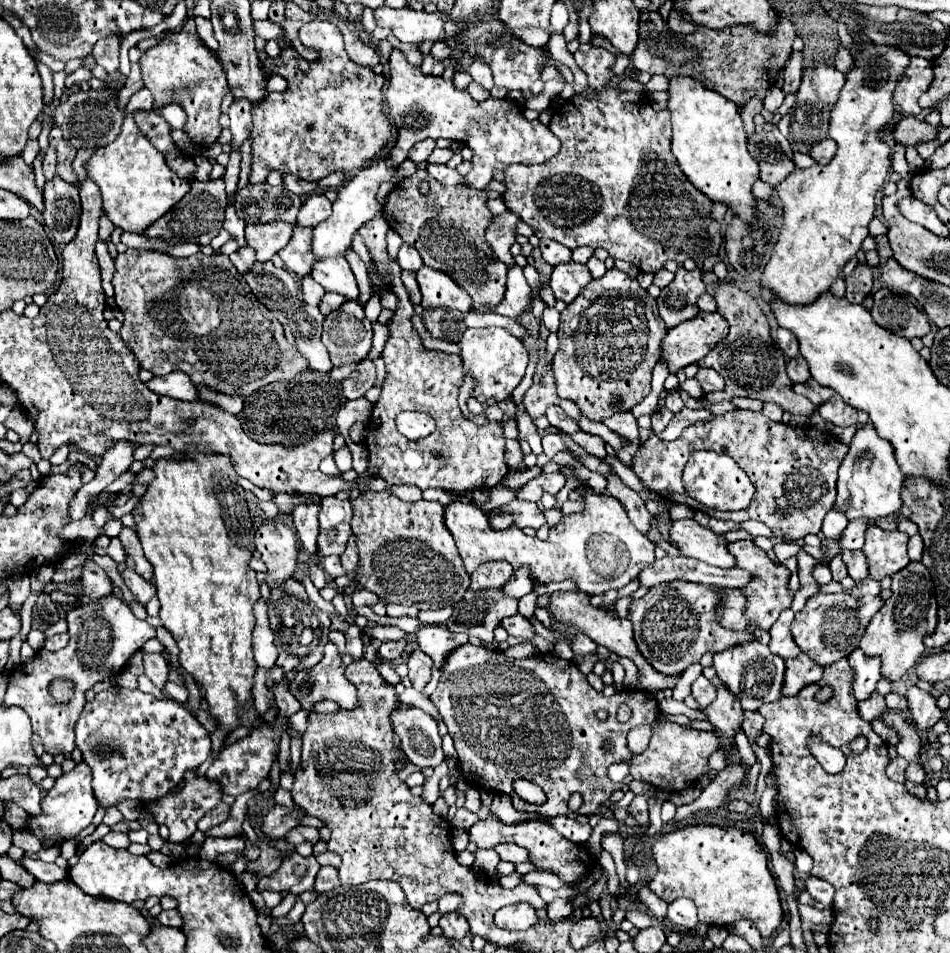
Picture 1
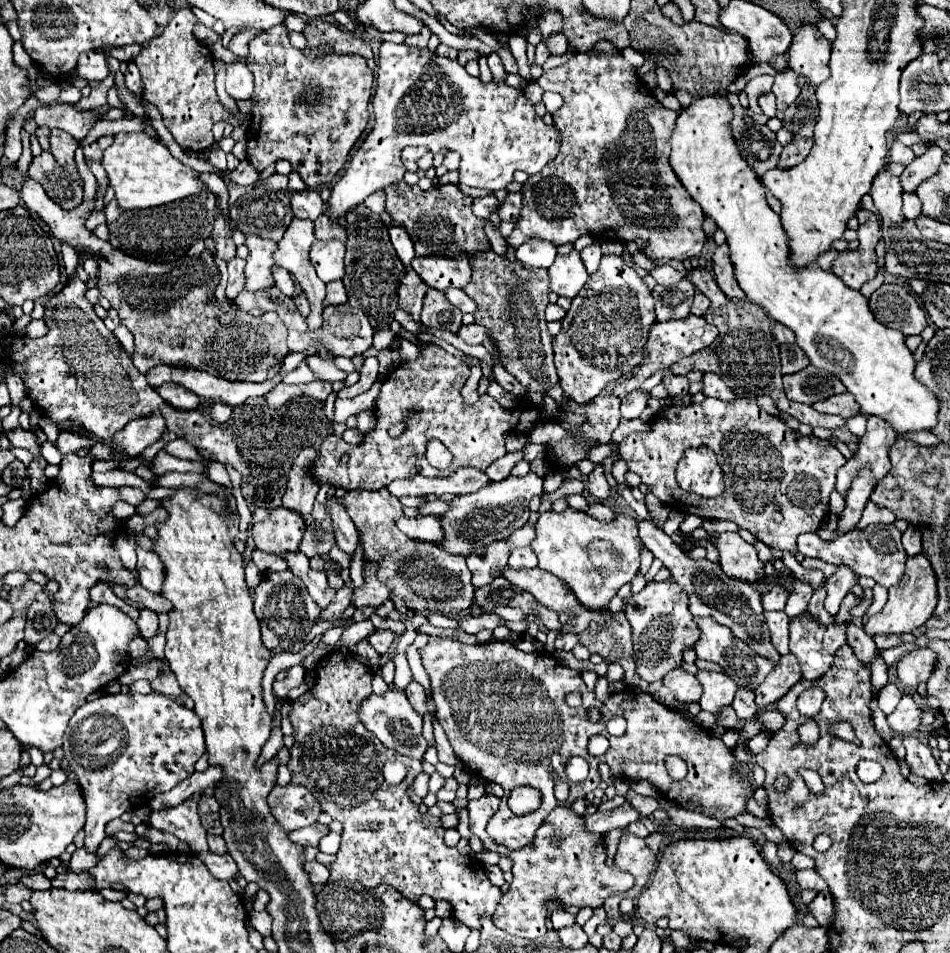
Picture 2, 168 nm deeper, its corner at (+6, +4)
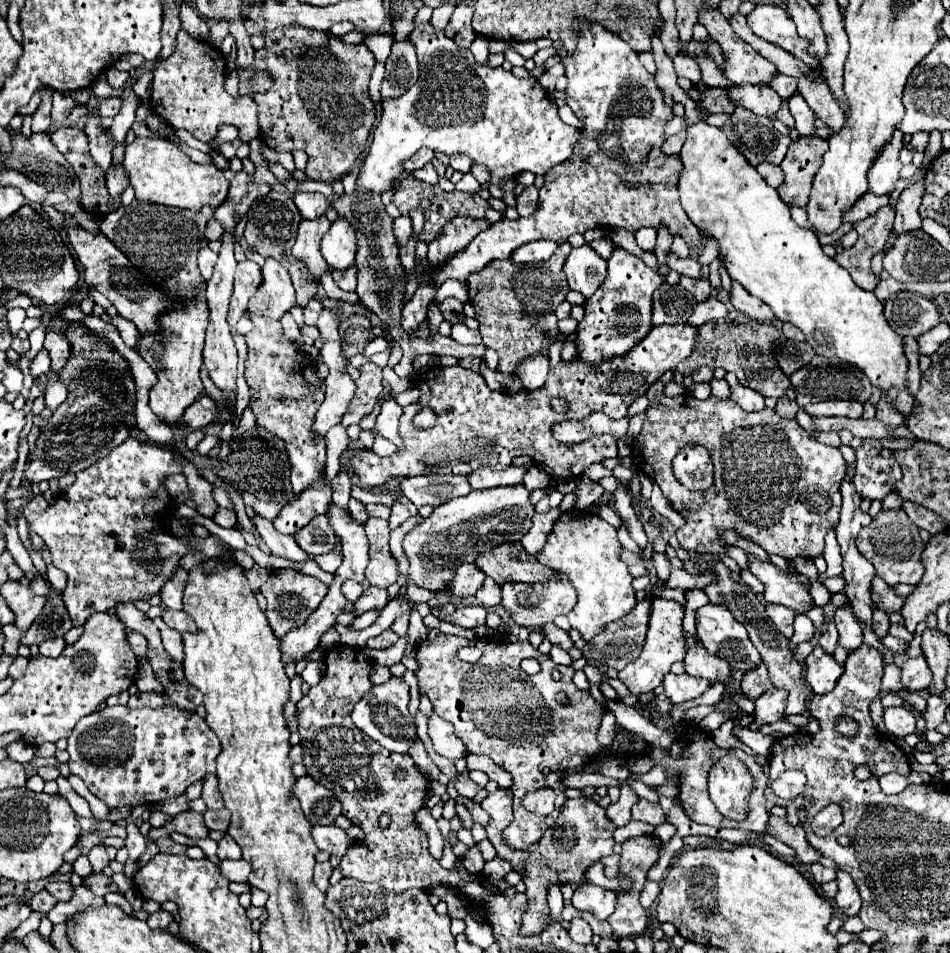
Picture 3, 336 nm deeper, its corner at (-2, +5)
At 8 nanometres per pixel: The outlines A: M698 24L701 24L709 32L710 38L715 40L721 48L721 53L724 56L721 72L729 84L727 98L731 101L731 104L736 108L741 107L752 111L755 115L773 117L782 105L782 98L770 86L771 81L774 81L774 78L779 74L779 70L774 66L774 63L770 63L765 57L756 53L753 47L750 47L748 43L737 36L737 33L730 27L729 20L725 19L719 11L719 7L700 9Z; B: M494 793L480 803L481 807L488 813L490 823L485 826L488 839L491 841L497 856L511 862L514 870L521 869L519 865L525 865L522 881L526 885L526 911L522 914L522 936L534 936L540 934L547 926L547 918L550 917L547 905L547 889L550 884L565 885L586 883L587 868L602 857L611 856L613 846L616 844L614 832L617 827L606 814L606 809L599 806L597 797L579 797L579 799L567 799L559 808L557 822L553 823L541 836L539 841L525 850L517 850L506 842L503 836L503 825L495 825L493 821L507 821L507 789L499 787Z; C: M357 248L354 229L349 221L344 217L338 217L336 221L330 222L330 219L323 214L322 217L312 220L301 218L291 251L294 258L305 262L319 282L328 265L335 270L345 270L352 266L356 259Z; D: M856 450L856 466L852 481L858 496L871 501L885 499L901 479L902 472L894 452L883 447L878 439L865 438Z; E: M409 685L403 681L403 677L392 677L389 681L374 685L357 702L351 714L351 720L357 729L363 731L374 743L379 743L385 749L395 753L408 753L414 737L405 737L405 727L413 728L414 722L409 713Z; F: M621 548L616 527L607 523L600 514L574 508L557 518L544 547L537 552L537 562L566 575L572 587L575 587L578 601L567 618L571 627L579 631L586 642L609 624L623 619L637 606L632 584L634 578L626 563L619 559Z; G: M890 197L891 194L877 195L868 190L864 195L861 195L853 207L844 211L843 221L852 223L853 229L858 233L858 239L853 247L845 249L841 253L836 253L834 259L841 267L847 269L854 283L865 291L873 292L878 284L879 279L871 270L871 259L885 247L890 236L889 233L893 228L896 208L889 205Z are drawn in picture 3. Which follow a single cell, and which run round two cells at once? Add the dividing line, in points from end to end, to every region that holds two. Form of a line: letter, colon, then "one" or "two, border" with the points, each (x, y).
A: two, border (729, 85), (731, 83), (761, 83), (769, 85)
B: one
C: two, border (332, 222), (319, 242), (320, 254), (328, 264)
D: one
E: one
F: one
G: two, border (888, 204), (881, 206), (865, 218), (852, 223)

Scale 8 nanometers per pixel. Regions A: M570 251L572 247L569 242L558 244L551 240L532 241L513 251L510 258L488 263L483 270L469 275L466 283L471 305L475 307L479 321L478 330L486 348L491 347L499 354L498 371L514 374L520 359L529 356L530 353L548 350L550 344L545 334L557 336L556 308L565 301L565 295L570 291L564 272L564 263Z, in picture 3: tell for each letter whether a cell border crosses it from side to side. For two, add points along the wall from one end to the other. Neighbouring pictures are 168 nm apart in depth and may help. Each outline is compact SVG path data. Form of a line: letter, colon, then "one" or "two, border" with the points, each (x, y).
A: two, border (558, 244), (552, 254), (545, 260), (526, 263), (509, 260)

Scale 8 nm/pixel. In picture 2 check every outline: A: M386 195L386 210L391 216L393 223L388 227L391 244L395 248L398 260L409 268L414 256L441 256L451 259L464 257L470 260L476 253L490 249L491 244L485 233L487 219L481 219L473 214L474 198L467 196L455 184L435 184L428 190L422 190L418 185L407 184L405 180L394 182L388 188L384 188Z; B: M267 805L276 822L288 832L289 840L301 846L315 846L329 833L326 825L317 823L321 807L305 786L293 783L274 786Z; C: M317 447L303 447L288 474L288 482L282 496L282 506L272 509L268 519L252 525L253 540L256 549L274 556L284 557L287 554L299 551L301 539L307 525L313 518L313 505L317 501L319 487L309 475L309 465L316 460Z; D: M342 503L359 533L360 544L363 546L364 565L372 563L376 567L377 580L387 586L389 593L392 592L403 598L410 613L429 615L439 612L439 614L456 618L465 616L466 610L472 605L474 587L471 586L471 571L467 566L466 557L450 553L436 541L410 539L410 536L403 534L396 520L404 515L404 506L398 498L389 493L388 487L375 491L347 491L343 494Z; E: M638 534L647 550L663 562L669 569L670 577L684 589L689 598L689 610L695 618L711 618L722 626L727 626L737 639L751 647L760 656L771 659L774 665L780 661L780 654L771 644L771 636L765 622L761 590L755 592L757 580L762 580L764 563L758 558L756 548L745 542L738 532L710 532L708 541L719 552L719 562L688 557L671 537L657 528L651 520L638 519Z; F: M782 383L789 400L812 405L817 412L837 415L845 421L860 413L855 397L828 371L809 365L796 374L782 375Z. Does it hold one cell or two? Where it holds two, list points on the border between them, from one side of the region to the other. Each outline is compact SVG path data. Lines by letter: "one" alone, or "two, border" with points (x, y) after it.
A: two, border (393, 224), (405, 228), (416, 254)
B: two, border (316, 823), (305, 825), (288, 833)
C: two, border (282, 507), (290, 508), (297, 512), (306, 525)
D: one
E: two, border (718, 563), (727, 575), (755, 584)
F: two, border (846, 391), (819, 399), (811, 404)

